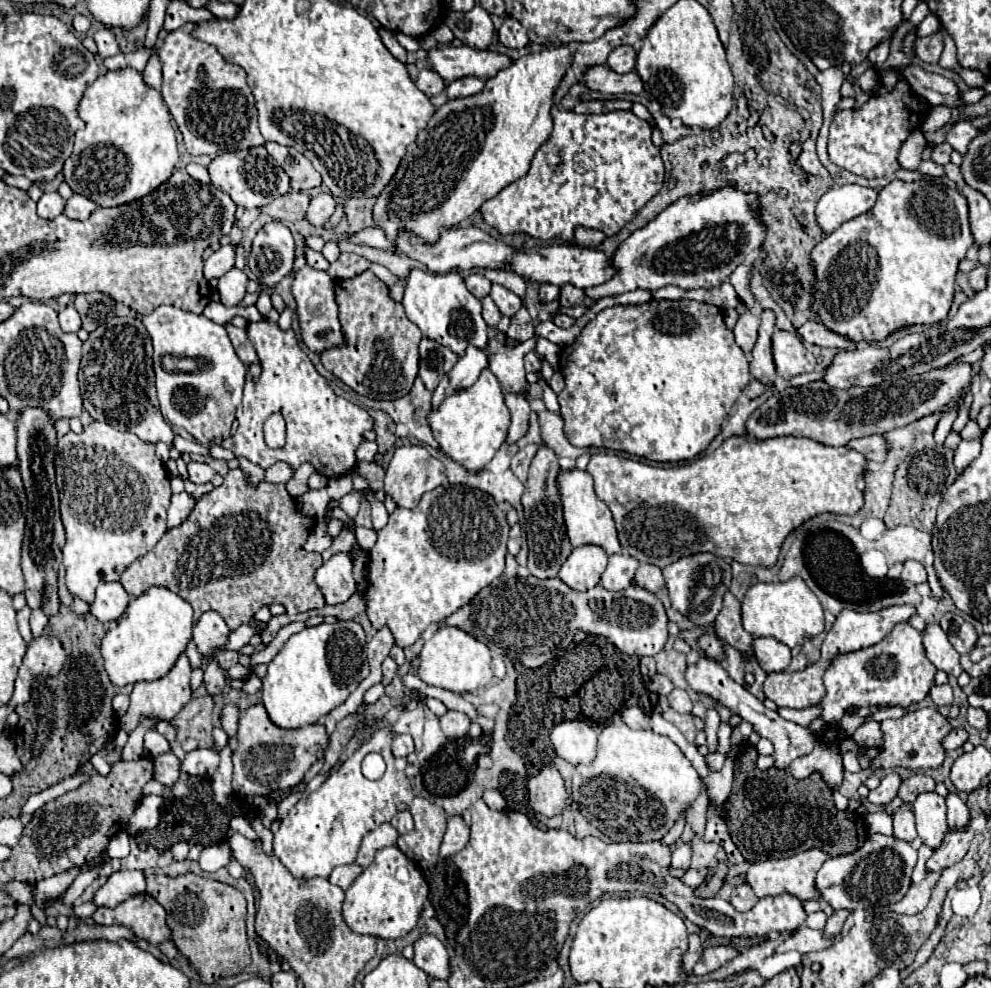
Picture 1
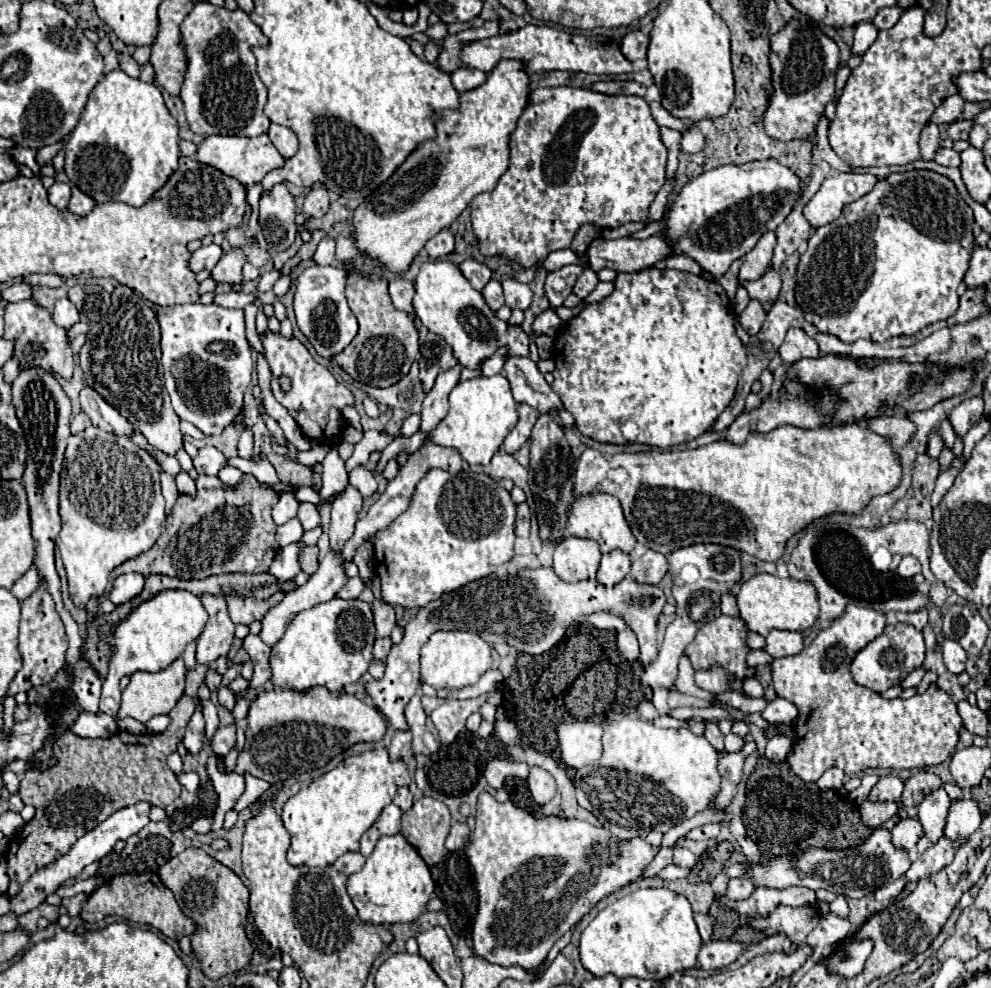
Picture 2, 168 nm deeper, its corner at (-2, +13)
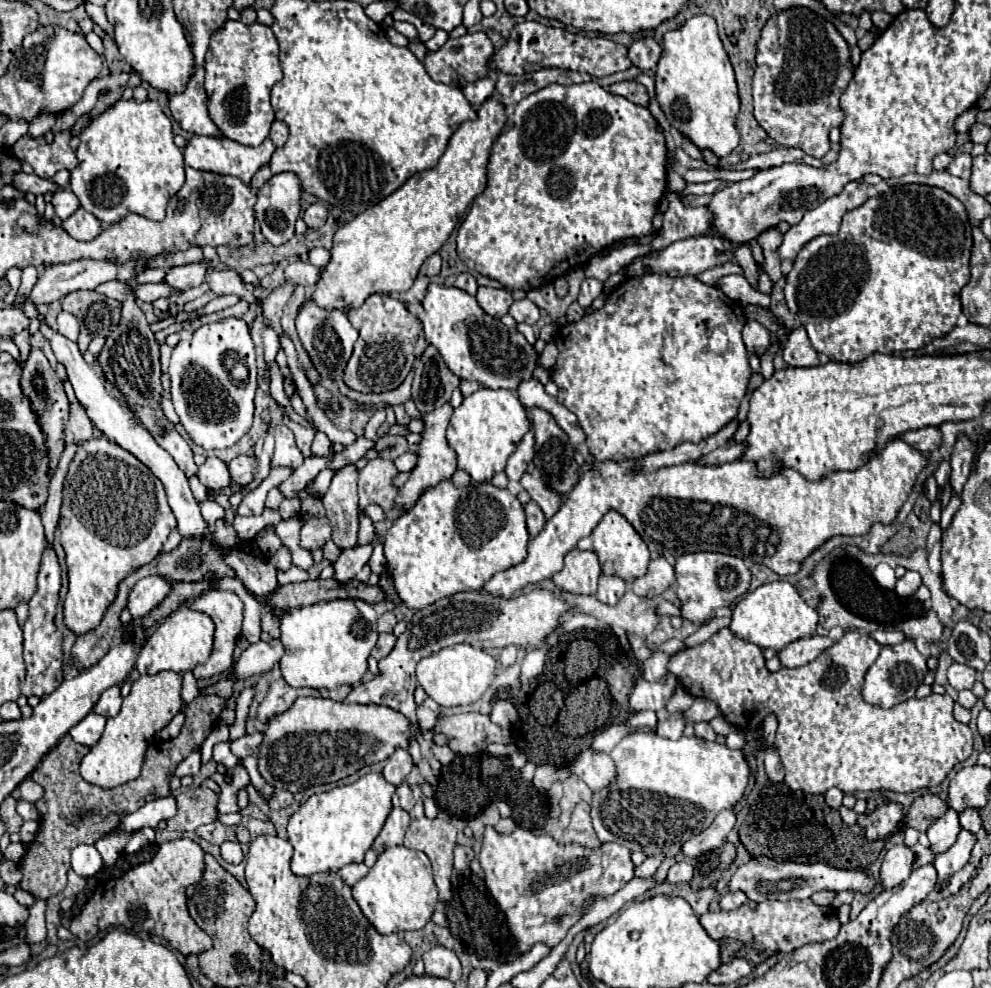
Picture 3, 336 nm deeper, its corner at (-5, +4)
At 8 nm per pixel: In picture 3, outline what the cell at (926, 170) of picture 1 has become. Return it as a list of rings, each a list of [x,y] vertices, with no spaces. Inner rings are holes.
[[[960,153],[952,159],[952,163],[946,169],[950,175],[960,177],[960,179],[970,179],[972,173],[972,157],[968,153]]]

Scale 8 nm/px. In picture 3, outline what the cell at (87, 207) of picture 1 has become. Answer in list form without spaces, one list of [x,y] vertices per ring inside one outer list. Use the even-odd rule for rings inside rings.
[[[82,207],[76,209],[76,213],[72,213],[68,219],[64,219],[62,227],[78,241],[90,241],[102,231],[102,223]]]

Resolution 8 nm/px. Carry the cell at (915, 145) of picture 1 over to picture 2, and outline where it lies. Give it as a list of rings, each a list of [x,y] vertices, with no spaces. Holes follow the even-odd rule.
[[[927,124],[923,128],[923,134],[921,134],[921,140],[919,140],[919,146],[921,146],[921,156],[923,160],[933,160],[935,152],[939,150],[939,128],[937,124]]]

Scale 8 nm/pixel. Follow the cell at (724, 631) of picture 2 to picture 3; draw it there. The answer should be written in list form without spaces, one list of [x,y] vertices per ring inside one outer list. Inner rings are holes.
[[[728,627],[714,633],[708,641],[688,647],[672,655],[668,671],[674,673],[686,691],[694,697],[712,699],[722,715],[742,731],[756,729],[768,713],[776,713],[776,751],[786,769],[784,783],[792,791],[804,791],[812,795],[822,795],[830,787],[838,787],[844,793],[870,791],[870,789],[890,789],[898,793],[912,793],[924,787],[934,787],[946,779],[954,765],[966,761],[972,753],[972,731],[968,725],[958,723],[952,715],[954,699],[946,695],[932,693],[924,699],[908,699],[890,709],[870,705],[862,697],[864,673],[876,661],[882,645],[870,637],[870,633],[846,631],[846,635],[828,647],[822,655],[804,667],[786,669],[776,673],[764,669],[764,659],[760,657],[760,647],[736,637]]]

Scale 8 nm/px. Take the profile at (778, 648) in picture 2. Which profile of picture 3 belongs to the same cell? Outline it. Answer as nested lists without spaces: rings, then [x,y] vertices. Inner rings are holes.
[[[806,637],[806,639],[798,639],[792,641],[790,645],[786,645],[780,653],[778,659],[784,667],[802,667],[810,661],[814,661],[824,649],[828,649],[834,641],[830,637]]]

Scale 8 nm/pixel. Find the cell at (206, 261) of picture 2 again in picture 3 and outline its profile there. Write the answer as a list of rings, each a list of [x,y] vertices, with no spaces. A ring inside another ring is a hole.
[[[192,263],[192,265],[182,265],[182,267],[172,267],[166,275],[166,283],[176,287],[176,289],[190,289],[198,287],[206,279],[208,265],[202,263]]]

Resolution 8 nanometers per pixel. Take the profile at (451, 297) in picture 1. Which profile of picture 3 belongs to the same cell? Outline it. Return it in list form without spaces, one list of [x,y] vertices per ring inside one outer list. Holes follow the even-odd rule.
[[[430,283],[422,301],[424,317],[422,329],[426,341],[434,345],[444,357],[448,369],[460,379],[480,381],[490,389],[516,391],[518,383],[530,379],[536,367],[536,353],[522,333],[508,329],[500,319],[490,317],[476,301],[476,297],[456,287]],[[514,341],[518,345],[514,345]]]

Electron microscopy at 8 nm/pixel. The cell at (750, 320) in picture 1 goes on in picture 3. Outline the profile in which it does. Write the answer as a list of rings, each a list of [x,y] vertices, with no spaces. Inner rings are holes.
[[[748,321],[744,325],[742,337],[744,337],[746,349],[756,355],[764,355],[770,345],[770,331],[764,325],[760,325],[758,321]]]

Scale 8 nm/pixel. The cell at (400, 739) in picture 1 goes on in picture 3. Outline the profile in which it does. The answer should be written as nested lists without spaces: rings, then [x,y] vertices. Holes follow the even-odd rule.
[[[396,749],[390,757],[388,757],[388,763],[382,771],[382,775],[392,783],[392,785],[400,785],[408,773],[412,771],[414,763],[412,763],[412,757],[408,753],[408,749]]]

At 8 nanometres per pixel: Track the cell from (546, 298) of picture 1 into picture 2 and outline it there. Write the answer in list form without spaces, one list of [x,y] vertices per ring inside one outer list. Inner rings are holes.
[[[581,262],[581,264],[571,264],[571,266],[563,266],[561,270],[555,270],[551,274],[547,274],[547,282],[545,282],[545,294],[549,298],[549,308],[557,310],[559,306],[563,306],[565,298],[571,294],[573,284],[577,280],[577,276],[587,270],[589,264]]]

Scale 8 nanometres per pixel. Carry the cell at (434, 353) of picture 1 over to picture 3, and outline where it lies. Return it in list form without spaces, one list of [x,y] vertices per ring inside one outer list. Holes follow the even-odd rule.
[[[428,345],[422,357],[414,363],[412,399],[418,411],[424,415],[442,403],[450,401],[452,391],[460,385],[460,379],[444,365],[438,349]]]

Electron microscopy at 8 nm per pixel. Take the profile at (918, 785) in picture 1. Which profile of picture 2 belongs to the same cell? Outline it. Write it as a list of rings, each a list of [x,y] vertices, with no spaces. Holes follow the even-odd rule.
[[[921,770],[921,772],[917,772],[915,776],[911,776],[905,782],[905,792],[903,792],[903,800],[901,802],[905,806],[919,806],[921,800],[927,794],[939,790],[941,786],[943,786],[943,782],[941,782],[941,778],[937,774],[931,774],[931,772]]]

